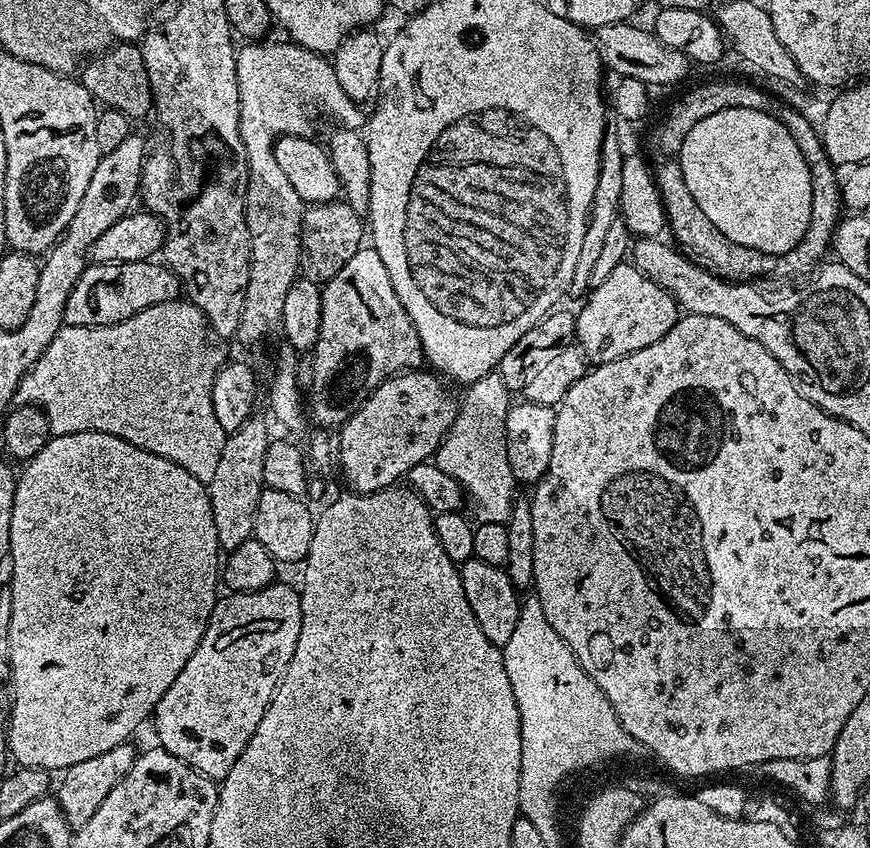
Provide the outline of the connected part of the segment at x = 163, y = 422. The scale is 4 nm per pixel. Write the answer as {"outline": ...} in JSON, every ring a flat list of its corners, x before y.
{"outline":[[184,298,162,302,158,306,150,306,118,324,107,324,97,328,69,328,65,326,56,335,54,342,50,342,50,346,42,354,42,358,38,358,36,365,24,376,24,380,20,383,18,400,21,405,38,406,43,410,48,419,48,431,52,436,65,436,79,432,114,434,150,454,158,454,158,458,166,458,170,462,190,470,190,474,194,474,194,478,198,478,207,486,214,478,214,472,218,470,218,460,222,458,226,439,226,433,222,430,218,418,214,418,212,387,216,374,222,367,222,359,220,360,219,350,212,348,211,339,213,340,213,337,210,335,208,320,202,314,202,310,198,310,195,304]]}

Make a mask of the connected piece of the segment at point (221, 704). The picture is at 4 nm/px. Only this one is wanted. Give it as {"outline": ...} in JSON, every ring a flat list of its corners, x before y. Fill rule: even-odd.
{"outline":[[273,582,257,592,233,592,217,599,210,614,210,622,198,650,190,654,190,662,182,666,182,674,174,678,174,686,162,694,154,713,159,747,174,758,186,762,208,780,222,782,230,774,230,766,238,762,238,754,246,750,246,742,258,730,262,714,270,706,272,696,280,685,290,658,294,658,294,646,298,646,298,634,304,630,300,593,288,584]]}

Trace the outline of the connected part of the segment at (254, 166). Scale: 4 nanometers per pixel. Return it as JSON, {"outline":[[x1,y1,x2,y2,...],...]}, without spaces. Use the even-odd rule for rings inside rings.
{"outline":[[248,42,236,53,240,133,248,159,248,203,244,205,244,209,252,243,252,265,246,286,246,302,242,322,236,331,238,340,244,344,256,344,280,328,282,302,286,302,286,292,298,279,300,272,300,227,306,205,298,198,294,186,290,186,286,174,282,174,282,169,278,167,278,161,274,158,276,141,282,136,312,136,314,132,312,127,315,126,319,116,340,120,336,122,353,130,363,129,366,124,366,112,363,112,365,109,343,92,342,86,338,83,338,74,334,74,332,60,327,55,306,50,300,44,283,43]]}

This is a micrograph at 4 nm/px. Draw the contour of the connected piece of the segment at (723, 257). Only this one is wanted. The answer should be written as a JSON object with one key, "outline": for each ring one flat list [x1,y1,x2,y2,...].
{"outline":[[666,158,662,164,655,165,654,175,656,189,660,192,660,200,664,203,664,218,667,231,672,231,671,239,675,247,687,256,702,270,719,276,729,282,760,282,763,276,771,277,775,270,777,257,766,254,762,250,754,250,750,246,738,246,738,242,730,242,706,214,702,214,702,206,694,202,694,194,690,194,690,186,686,186,686,178,682,178,682,166,679,159]]}

